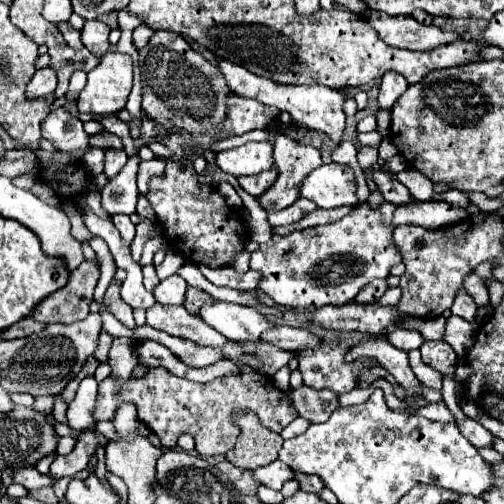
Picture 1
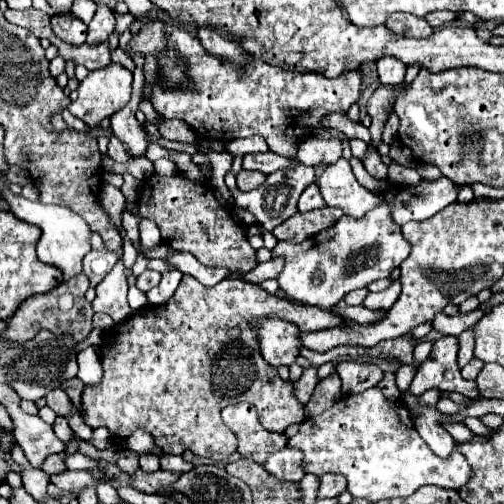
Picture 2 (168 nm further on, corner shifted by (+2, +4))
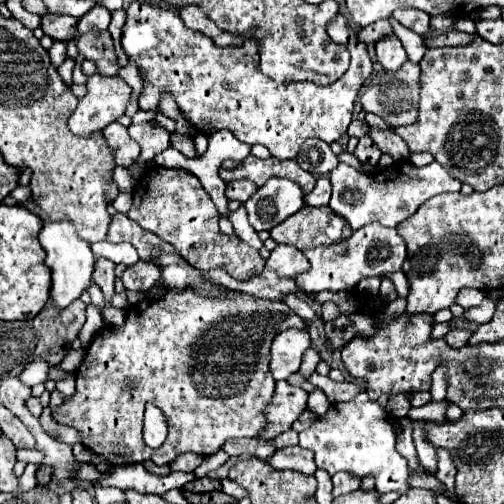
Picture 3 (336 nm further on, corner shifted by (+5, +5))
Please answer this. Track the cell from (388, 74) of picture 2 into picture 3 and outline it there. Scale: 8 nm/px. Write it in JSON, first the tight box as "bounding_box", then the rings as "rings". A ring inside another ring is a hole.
{"bounding_box":[376,35,408,71],"rings":[[[388,35],[380,41],[376,41],[376,55],[378,55],[378,63],[386,69],[386,71],[394,71],[400,69],[404,61],[408,61],[406,51],[400,43],[400,39],[396,35]]]}

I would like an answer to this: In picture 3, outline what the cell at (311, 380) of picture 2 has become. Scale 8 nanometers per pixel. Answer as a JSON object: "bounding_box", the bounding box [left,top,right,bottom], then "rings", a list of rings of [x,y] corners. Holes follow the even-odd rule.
{"bounding_box":[258,381,306,441],"rings":[[[276,381],[272,401],[264,409],[266,427],[258,433],[258,437],[270,441],[280,433],[288,431],[292,423],[298,419],[298,415],[306,409],[306,401],[306,391],[302,391],[300,387],[292,387],[286,381]]]}

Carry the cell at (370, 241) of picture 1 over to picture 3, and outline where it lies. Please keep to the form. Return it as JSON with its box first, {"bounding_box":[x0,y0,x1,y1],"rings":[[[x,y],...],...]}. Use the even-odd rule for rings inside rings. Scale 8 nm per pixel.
{"bounding_box":[296,223,406,295],"rings":[[[372,223],[372,225],[366,225],[364,229],[354,231],[350,239],[344,239],[320,249],[308,249],[304,251],[304,255],[312,267],[308,273],[300,275],[296,281],[302,291],[314,295],[320,291],[352,289],[364,277],[378,277],[382,273],[398,271],[406,259],[406,243],[396,229],[388,229],[380,223]]]}

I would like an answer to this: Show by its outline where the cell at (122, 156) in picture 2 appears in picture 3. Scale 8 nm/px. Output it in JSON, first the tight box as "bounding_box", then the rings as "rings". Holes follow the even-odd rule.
{"bounding_box":[104,123,140,165],"rings":[[[110,123],[104,131],[106,143],[114,149],[114,159],[116,165],[132,165],[140,157],[140,145],[128,135],[128,129],[122,127],[120,123]]]}

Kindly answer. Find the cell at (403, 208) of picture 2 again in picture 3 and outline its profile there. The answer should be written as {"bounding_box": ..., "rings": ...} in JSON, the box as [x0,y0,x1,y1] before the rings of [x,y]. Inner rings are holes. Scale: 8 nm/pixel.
{"bounding_box":[330,161,462,231],"rings":[[[398,161],[398,163],[390,165],[388,169],[378,171],[374,175],[360,173],[354,167],[340,163],[330,173],[330,181],[332,181],[330,207],[334,213],[340,213],[354,231],[372,221],[378,221],[384,227],[396,227],[404,219],[414,215],[418,211],[418,207],[424,201],[428,201],[430,197],[444,193],[444,191],[460,191],[460,187],[462,187],[462,183],[452,179],[446,173],[446,169],[436,161],[432,161],[430,165],[424,165],[424,167],[416,167],[410,161]]]}

